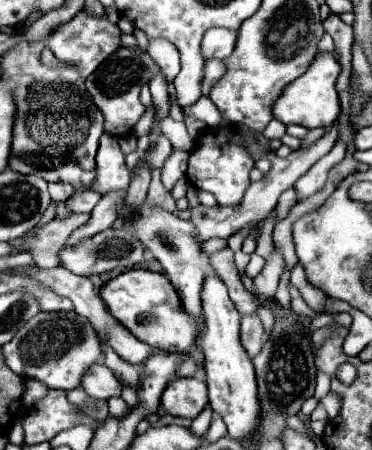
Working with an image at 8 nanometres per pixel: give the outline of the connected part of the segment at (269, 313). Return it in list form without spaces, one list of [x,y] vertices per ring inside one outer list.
[[[259,300],[259,302],[261,302],[261,306],[259,306],[257,314],[261,316],[265,332],[269,334],[269,332],[271,332],[271,330],[273,329],[273,324],[275,323],[275,316],[273,316],[273,310],[269,310],[269,308],[265,306],[265,300]]]

